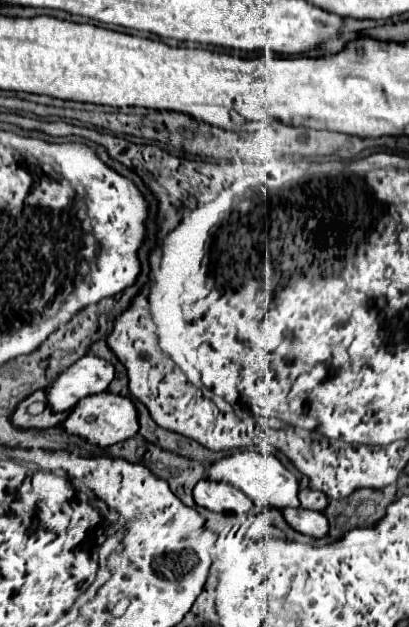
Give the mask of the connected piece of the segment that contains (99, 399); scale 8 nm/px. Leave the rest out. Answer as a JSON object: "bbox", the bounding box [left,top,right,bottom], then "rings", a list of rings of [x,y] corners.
{"bbox":[63,392,139,446],"rings":[[[101,392],[101,394],[95,394],[95,396],[83,398],[71,410],[69,418],[63,422],[63,428],[69,434],[83,436],[97,446],[111,446],[115,442],[121,442],[123,438],[135,436],[139,432],[139,418],[137,418],[137,410],[135,410],[131,398],[117,396],[117,394],[111,394],[111,392]]]}

